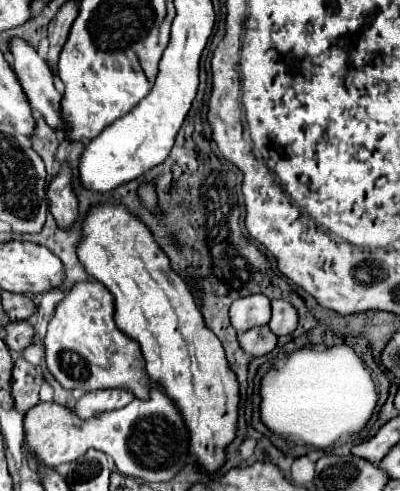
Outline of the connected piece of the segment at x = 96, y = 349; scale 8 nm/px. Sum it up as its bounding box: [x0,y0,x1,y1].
[46,281,152,401]

